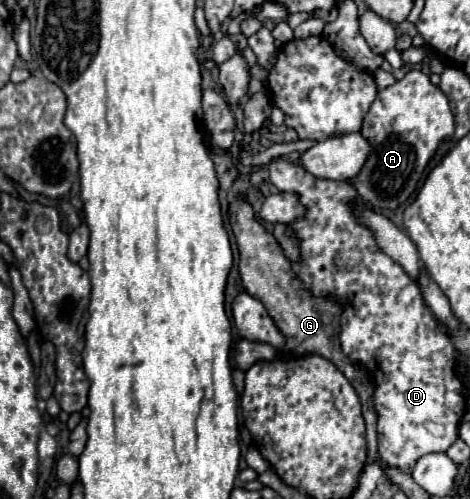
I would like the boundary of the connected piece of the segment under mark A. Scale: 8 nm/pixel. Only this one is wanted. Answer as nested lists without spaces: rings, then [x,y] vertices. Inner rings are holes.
[[[408,71],[394,85],[378,91],[360,133],[370,141],[370,153],[354,179],[354,187],[360,199],[374,211],[394,211],[416,199],[424,169],[434,159],[438,147],[454,135],[454,117],[448,99],[430,83],[428,75]]]

